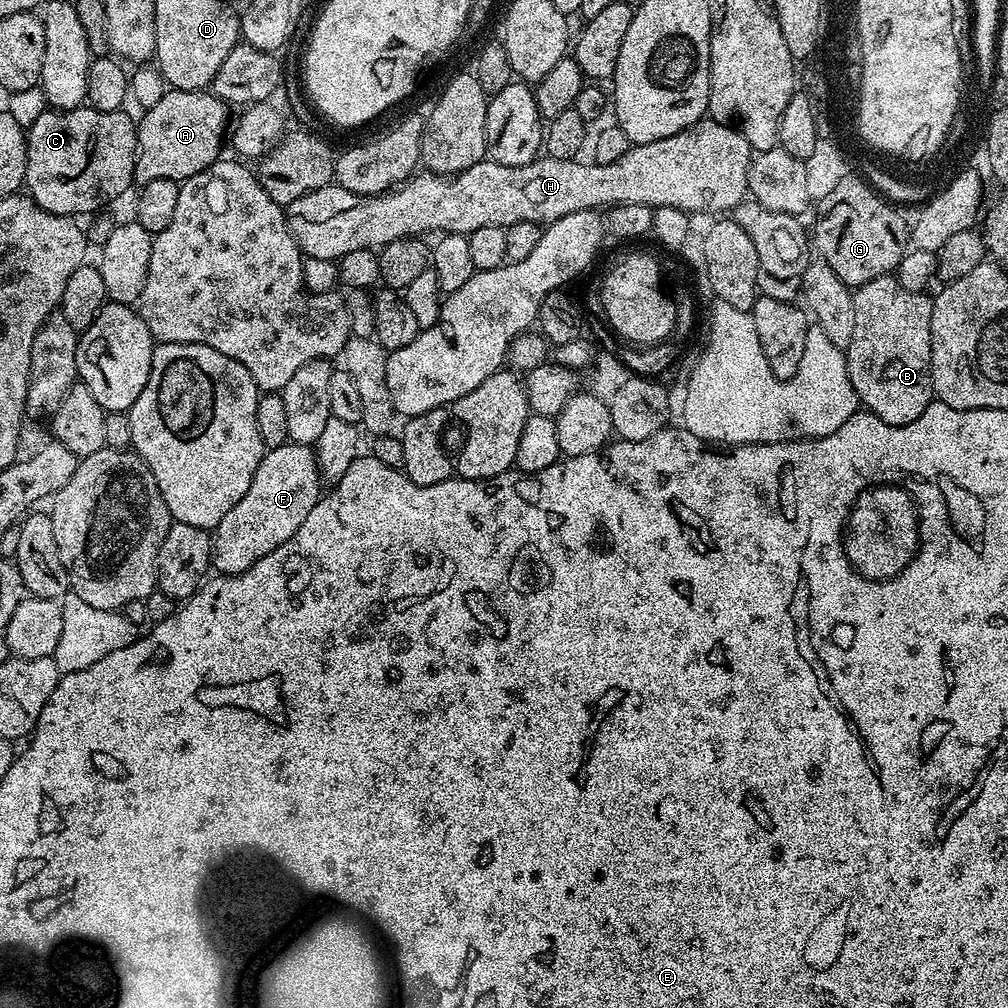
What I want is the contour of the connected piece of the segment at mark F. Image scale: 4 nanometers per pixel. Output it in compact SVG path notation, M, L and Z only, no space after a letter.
M285 442L265 451L262 462L258 462L258 470L254 470L250 490L246 490L230 510L226 510L222 522L218 522L214 530L210 564L219 575L242 575L254 566L254 562L278 550L278 546L282 546L282 542L302 526L306 514L314 510L322 495L316 459L317 453L307 444Z

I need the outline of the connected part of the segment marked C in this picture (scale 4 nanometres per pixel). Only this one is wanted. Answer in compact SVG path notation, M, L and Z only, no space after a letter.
M91 106L47 111L26 128L28 165L24 182L27 195L38 207L50 214L80 218L83 212L99 213L111 200L118 199L128 187L133 187L137 125L126 111L103 112Z

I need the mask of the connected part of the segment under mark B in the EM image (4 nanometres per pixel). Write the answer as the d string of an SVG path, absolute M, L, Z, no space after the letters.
M895 275L874 278L852 294L854 302L854 338L846 349L850 382L858 394L861 405L887 424L909 424L914 422L928 405L933 403L932 390L932 317L933 297L923 292L911 292L898 283Z

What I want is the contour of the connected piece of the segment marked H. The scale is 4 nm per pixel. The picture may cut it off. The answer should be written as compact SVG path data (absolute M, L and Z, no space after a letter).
M701 118L686 130L670 134L670 138L632 144L626 154L622 154L622 158L609 164L583 164L583 159L580 158L563 160L544 154L531 160L526 166L502 166L485 158L455 176L439 176L438 173L427 170L417 171L391 192L382 192L378 196L360 196L333 182L287 204L286 215L292 237L296 239L296 244L305 257L339 262L343 256L350 254L350 250L376 250L396 239L423 237L423 232L467 234L482 230L482 226L498 226L506 230L518 222L547 226L578 210L604 210L604 207L607 209L609 206L628 203L648 204L653 209L676 207L689 214L728 214L749 195L747 176L753 157L754 149L750 142L746 142L746 138L742 138L742 134L735 128L711 118Z

